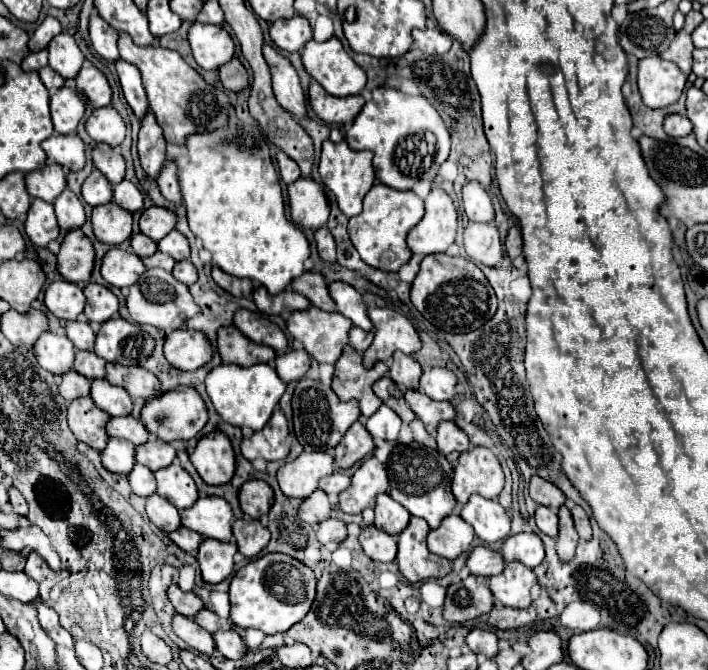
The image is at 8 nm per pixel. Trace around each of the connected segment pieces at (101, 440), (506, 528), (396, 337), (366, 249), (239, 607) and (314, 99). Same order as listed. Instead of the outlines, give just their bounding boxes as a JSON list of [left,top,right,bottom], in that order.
[[68,396,110,450],[460,496,510,542],[364,308,420,368],[348,184,424,272],[230,554,316,634],[308,80,364,124]]

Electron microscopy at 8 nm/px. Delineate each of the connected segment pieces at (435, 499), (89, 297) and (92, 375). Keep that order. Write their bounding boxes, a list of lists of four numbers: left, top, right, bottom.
[[386,442,456,528],[84,284,118,322],[74,350,106,380]]

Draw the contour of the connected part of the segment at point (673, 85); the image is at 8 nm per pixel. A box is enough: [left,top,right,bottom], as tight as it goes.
[638,56,688,108]

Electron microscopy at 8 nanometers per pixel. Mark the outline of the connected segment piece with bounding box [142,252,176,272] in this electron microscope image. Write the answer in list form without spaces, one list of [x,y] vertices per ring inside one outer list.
[[[156,252],[156,254],[148,256],[148,258],[144,258],[142,262],[144,262],[146,268],[154,268],[154,266],[158,266],[158,268],[164,268],[166,272],[172,272],[172,266],[176,264],[170,256],[166,256],[166,254],[162,254],[162,252]]]

